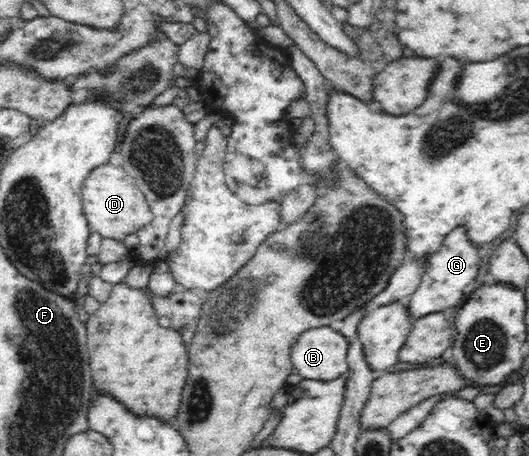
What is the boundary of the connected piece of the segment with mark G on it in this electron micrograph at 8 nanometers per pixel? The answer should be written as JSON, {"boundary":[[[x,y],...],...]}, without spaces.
{"boundary":[[[460,225],[453,229],[444,238],[438,251],[428,260],[420,286],[405,300],[412,319],[417,320],[429,313],[441,312],[462,303],[464,288],[478,277],[480,263],[482,261],[478,257],[478,245],[474,245],[468,239],[466,228]]]}

